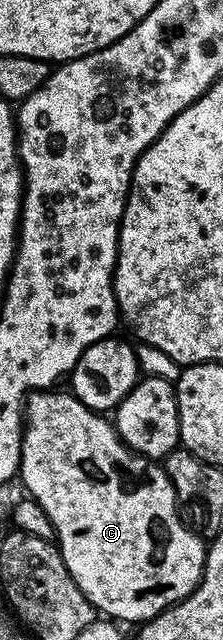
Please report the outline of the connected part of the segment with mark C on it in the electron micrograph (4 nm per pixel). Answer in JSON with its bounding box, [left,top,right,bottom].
[18,389,207,624]

